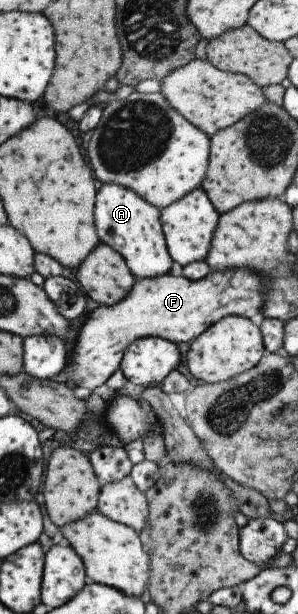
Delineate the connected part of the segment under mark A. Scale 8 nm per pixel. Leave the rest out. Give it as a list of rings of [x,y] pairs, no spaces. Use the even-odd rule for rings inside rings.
[[[116,183],[103,184],[95,194],[93,221],[99,242],[115,250],[136,279],[161,277],[168,273],[173,260],[167,253],[159,221],[159,209],[148,204],[132,190]]]

